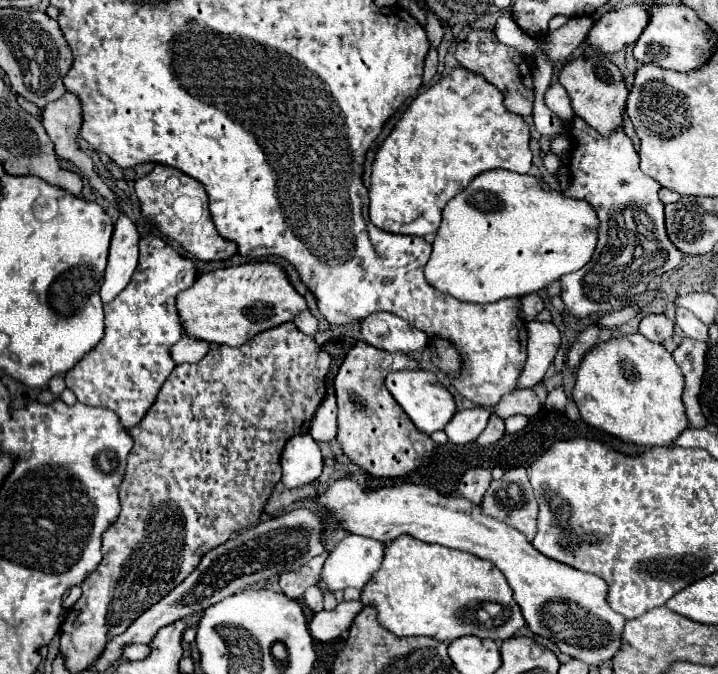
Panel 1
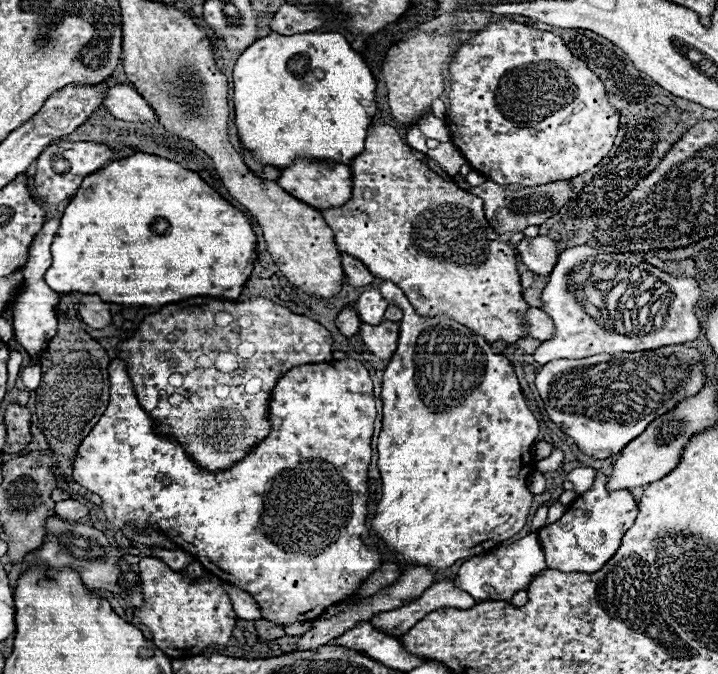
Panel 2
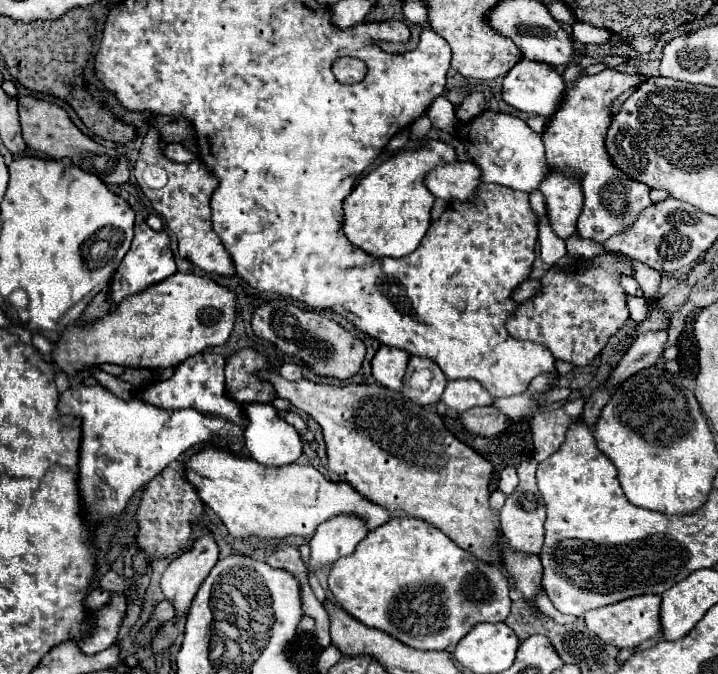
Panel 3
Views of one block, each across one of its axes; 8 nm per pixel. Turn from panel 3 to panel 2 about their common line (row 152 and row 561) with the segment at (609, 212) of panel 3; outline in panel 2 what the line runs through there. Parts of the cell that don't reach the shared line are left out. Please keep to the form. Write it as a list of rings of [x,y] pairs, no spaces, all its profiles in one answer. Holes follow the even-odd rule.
[[[596,470],[596,478],[594,478],[594,484],[582,492],[566,510],[566,514],[554,522],[554,524],[548,524],[544,526],[542,530],[538,530],[538,536],[540,536],[540,542],[542,542],[542,550],[546,554],[546,564],[548,568],[556,568],[556,570],[562,570],[562,572],[596,572],[600,570],[614,554],[616,550],[620,548],[620,542],[622,542],[622,536],[626,534],[628,528],[634,526],[636,522],[636,516],[638,516],[638,504],[634,500],[634,496],[628,492],[628,490],[608,490],[606,488],[608,484],[608,478]]]

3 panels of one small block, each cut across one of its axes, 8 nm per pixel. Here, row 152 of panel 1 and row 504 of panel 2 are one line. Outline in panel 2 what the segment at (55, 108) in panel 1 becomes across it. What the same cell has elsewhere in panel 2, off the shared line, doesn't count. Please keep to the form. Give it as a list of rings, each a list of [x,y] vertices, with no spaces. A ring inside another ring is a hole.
[[[64,500],[64,502],[56,502],[56,514],[64,520],[78,520],[88,514],[88,508],[76,500]]]

